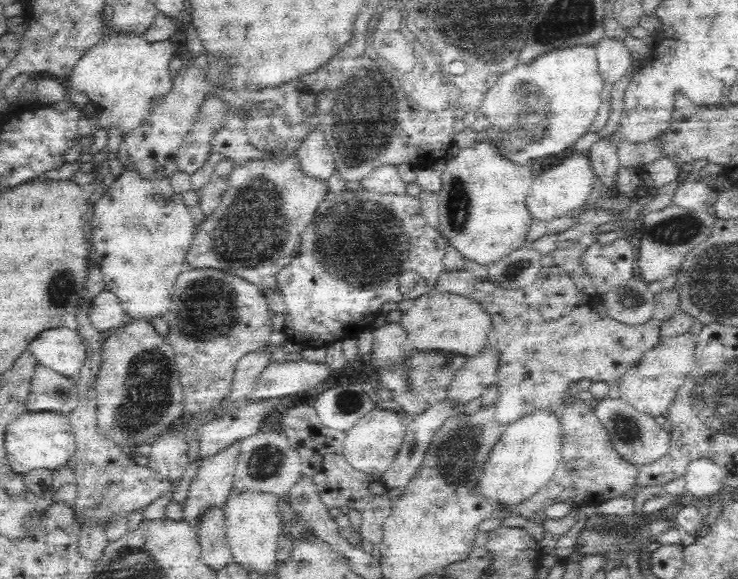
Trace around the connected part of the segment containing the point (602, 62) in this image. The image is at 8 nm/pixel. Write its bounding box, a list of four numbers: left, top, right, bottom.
[593,38,631,84]

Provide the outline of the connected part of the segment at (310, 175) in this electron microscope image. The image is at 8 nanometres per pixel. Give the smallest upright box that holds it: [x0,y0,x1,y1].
[294,130,336,182]

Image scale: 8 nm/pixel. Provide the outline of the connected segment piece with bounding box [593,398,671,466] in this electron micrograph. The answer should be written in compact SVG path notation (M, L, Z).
M610 398L608 400L602 399L593 403L593 407L593 415L599 420L603 430L609 435L614 448L629 463L639 466L652 464L657 460L661 460L670 452L670 434L658 426L651 416L636 412L620 398L612 398L612 400Z

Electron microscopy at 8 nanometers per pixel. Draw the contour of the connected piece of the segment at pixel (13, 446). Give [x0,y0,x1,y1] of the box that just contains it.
[5,411,75,475]

